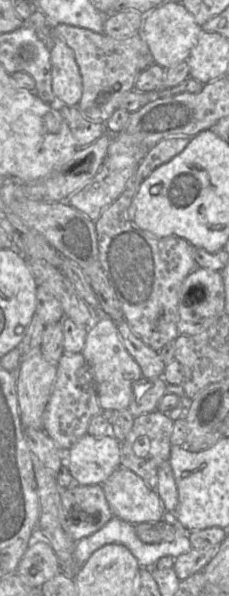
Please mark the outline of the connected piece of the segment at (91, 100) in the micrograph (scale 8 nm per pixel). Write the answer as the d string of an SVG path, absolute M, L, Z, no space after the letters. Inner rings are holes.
M57 24L55 34L60 36L75 54L83 85L82 97L77 107L81 114L92 122L105 123L114 111L120 107L120 102L126 93L134 89L139 73L154 63L150 49L140 33L126 39L115 39L89 29Z

